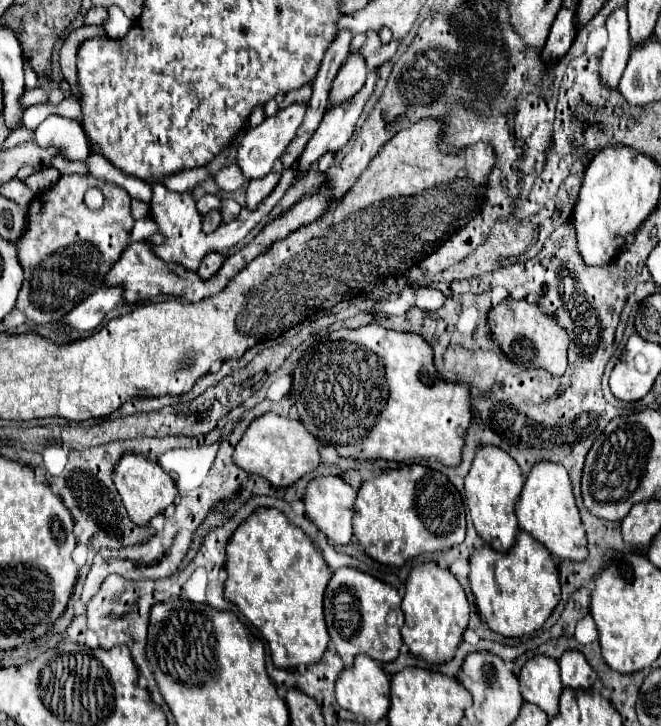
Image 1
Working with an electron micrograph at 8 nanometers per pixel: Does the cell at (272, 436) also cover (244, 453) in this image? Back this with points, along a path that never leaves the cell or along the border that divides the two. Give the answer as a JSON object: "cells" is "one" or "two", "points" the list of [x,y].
{"cells":"one","points":[[260,451]]}

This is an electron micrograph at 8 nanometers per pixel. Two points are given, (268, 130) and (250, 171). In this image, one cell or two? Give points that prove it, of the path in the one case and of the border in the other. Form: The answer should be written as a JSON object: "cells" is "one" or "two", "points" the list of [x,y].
{"cells":"one","points":[[266,165]]}

